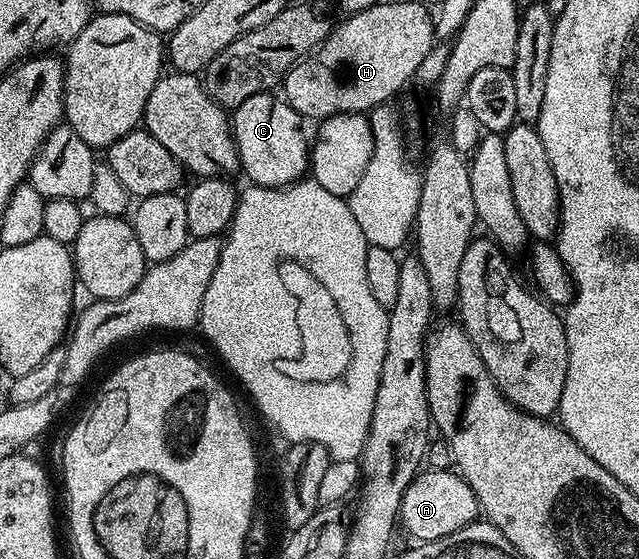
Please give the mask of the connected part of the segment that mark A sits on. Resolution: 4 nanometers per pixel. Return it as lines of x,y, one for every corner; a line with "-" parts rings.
425,469
413,478
403,493
399,523
402,528
405,526
406,533
413,541
429,543
432,539
447,537
447,533
455,533
455,529
463,529
468,523
474,522
478,515
475,493
456,470

